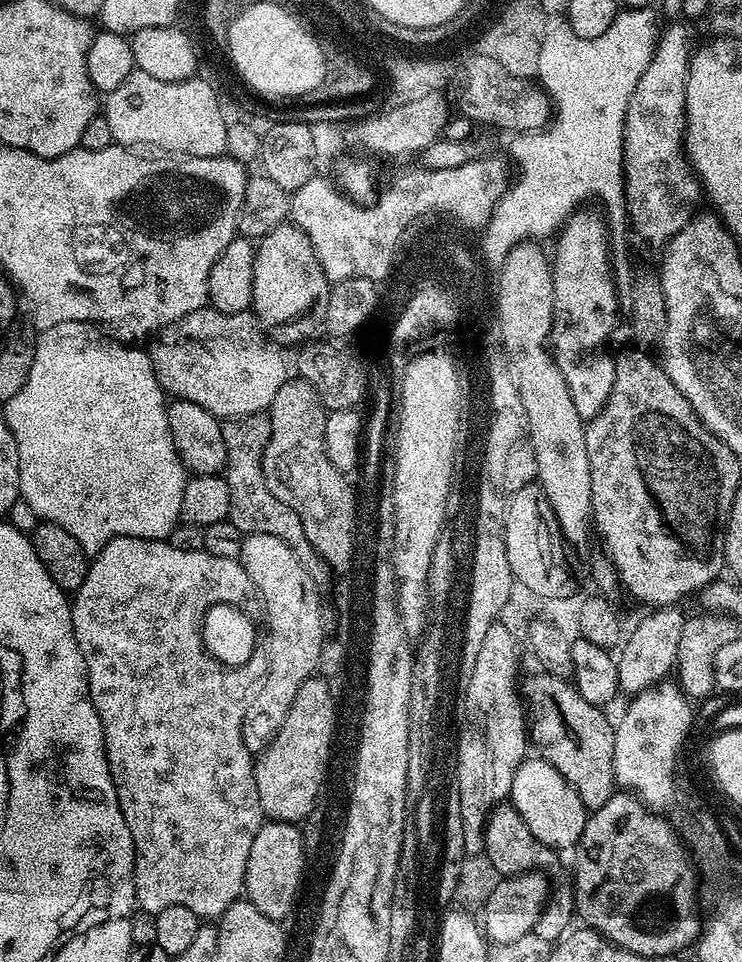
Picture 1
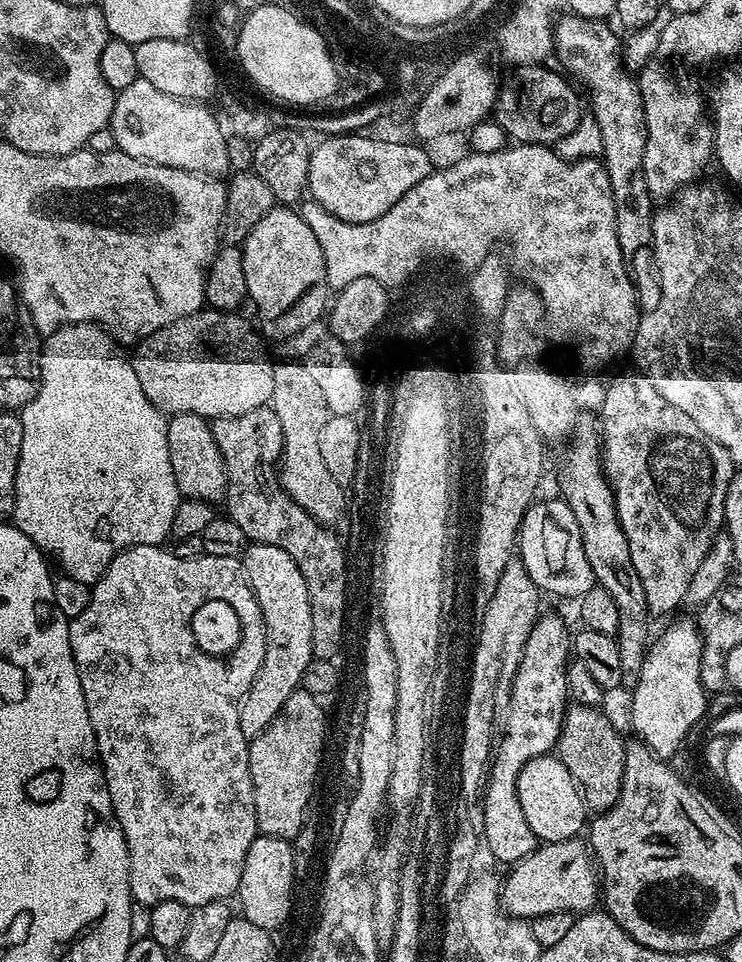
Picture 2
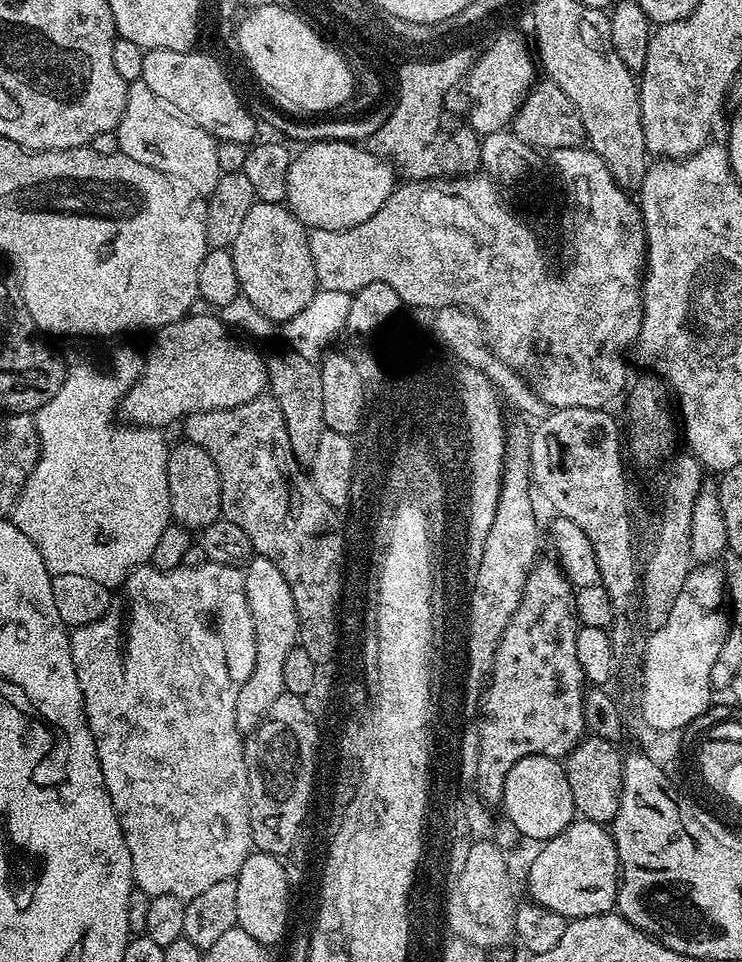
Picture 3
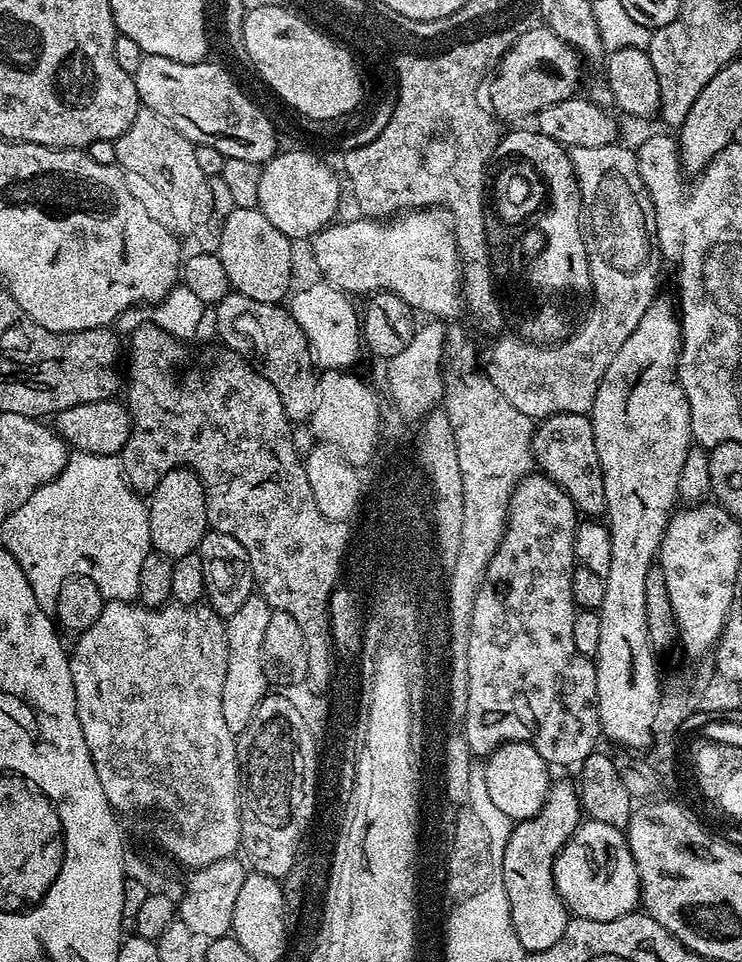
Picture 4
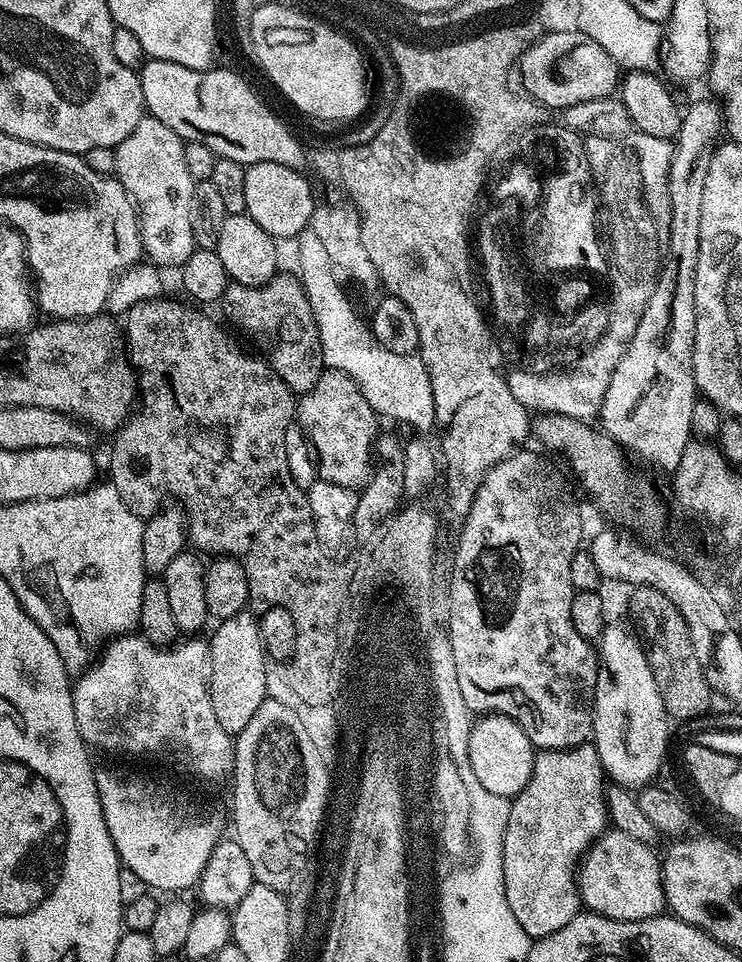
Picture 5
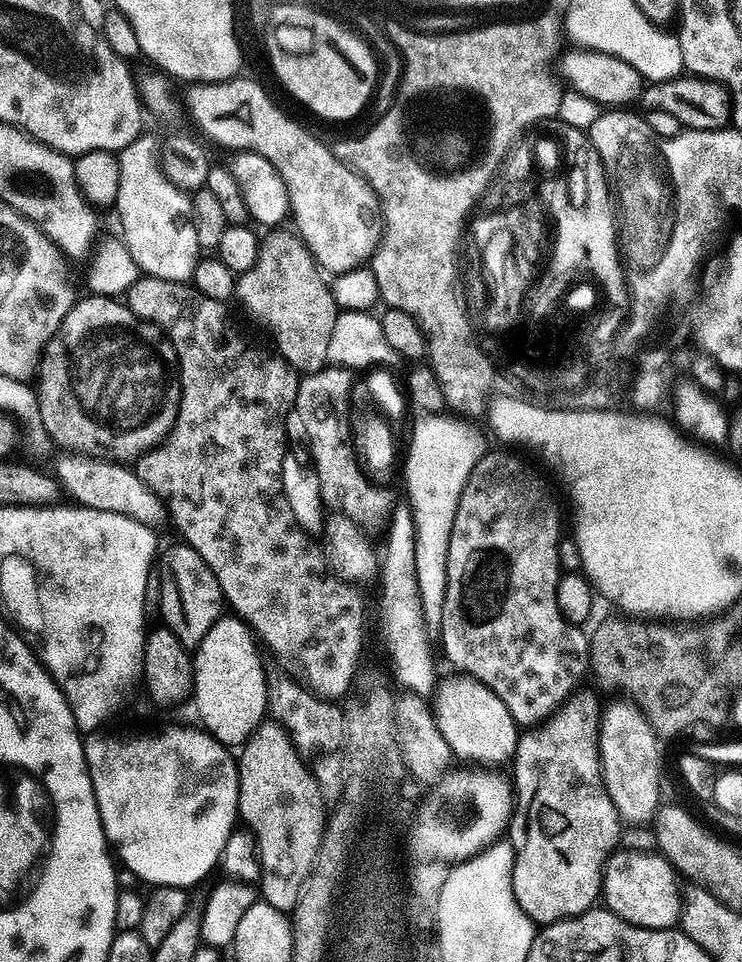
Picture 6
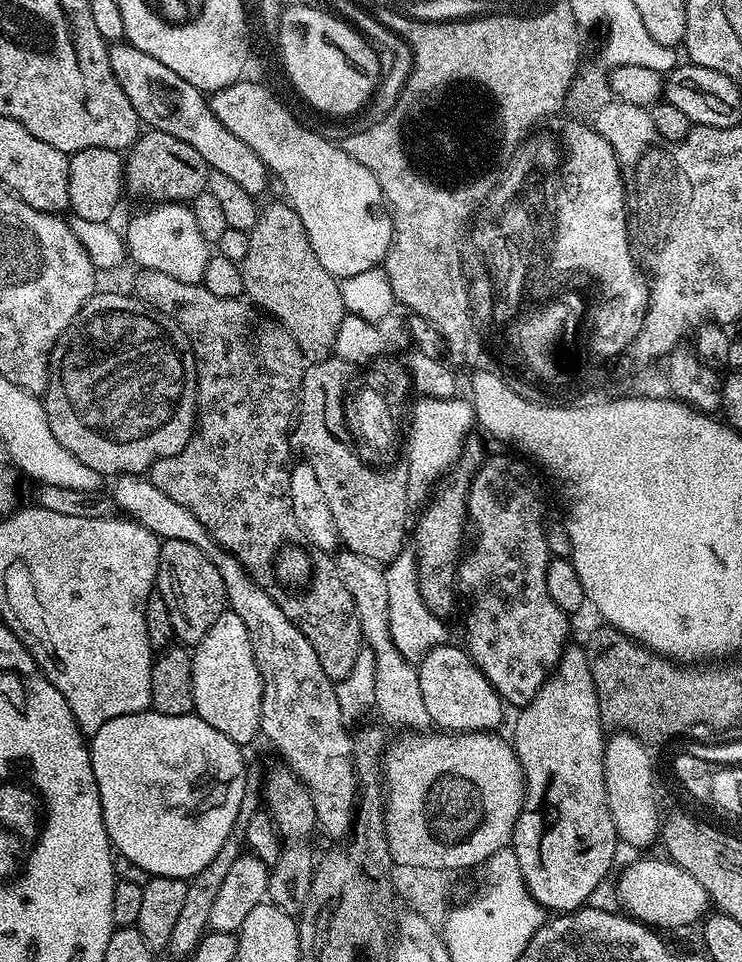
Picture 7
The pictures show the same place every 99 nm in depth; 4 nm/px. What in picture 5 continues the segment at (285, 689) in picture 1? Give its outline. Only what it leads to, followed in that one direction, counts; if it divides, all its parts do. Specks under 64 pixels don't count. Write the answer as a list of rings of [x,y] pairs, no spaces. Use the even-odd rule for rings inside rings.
[[[245,610],[234,614],[234,618],[226,618],[215,625],[216,633],[210,636],[210,662],[212,669],[208,671],[208,689],[210,698],[214,702],[214,714],[218,717],[222,730],[229,734],[238,734],[246,730],[246,722],[254,718],[254,710],[262,706],[262,702],[267,697],[266,674],[268,664],[266,663],[266,653],[264,643],[260,637],[260,626],[257,617],[251,616],[251,611]]]

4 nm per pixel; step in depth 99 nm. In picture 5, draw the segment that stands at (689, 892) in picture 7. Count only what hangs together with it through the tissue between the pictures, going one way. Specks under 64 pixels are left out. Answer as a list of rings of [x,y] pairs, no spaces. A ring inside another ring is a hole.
[[[615,830],[605,831],[584,853],[578,869],[581,905],[589,912],[596,912],[611,920],[645,920],[651,916],[659,916],[665,911],[664,877],[662,860],[651,844],[638,842],[638,838],[630,838],[630,834],[622,834]]]

